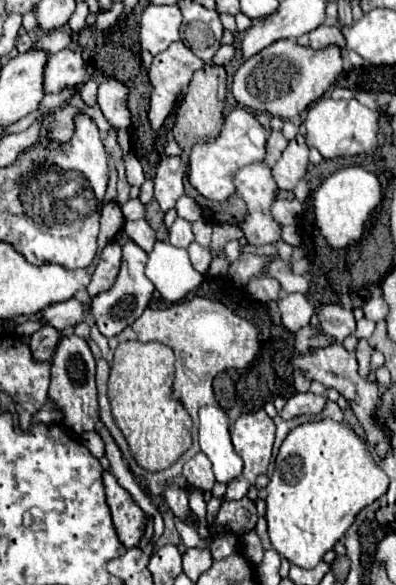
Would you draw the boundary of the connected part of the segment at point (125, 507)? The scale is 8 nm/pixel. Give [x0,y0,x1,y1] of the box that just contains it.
[104,470,146,548]

